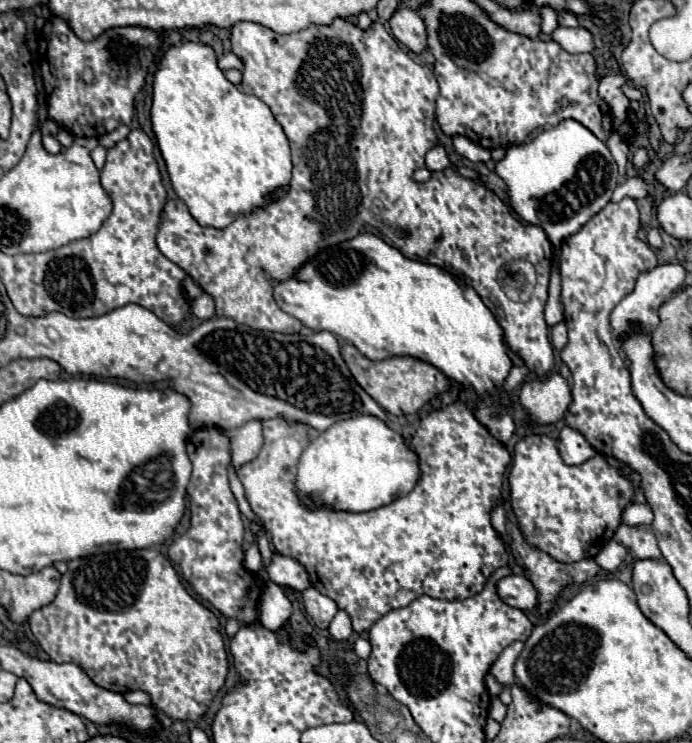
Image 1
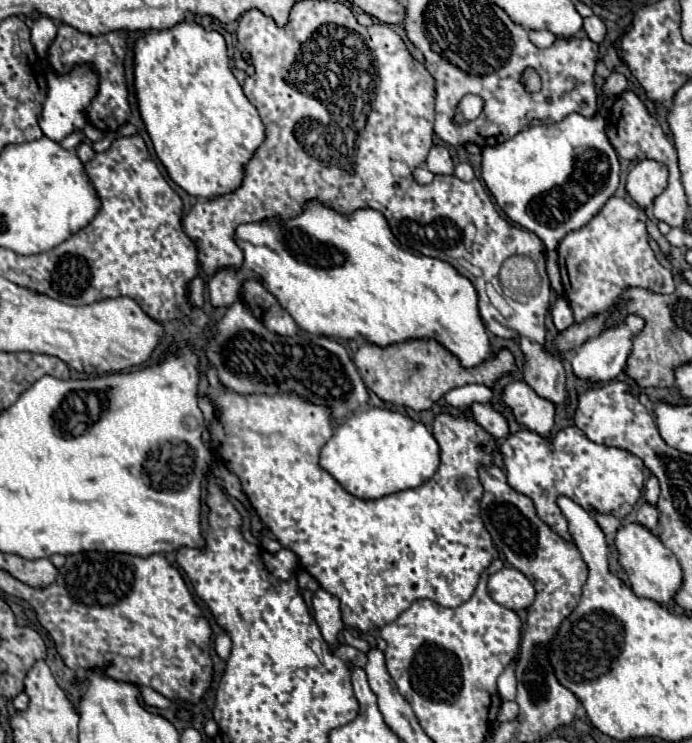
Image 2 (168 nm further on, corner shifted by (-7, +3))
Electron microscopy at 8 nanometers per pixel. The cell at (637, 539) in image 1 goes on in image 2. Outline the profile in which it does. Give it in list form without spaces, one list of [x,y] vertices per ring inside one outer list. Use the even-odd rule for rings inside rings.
[[[642,503],[640,509],[636,511],[636,521],[646,527],[650,533],[656,535],[656,527],[658,527],[658,509],[654,505]]]

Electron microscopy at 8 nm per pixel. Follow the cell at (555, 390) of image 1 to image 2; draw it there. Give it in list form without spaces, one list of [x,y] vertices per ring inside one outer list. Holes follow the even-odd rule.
[[[512,381],[502,391],[502,401],[512,409],[514,419],[530,431],[548,437],[554,425],[556,407],[550,399],[540,397],[526,381]]]

